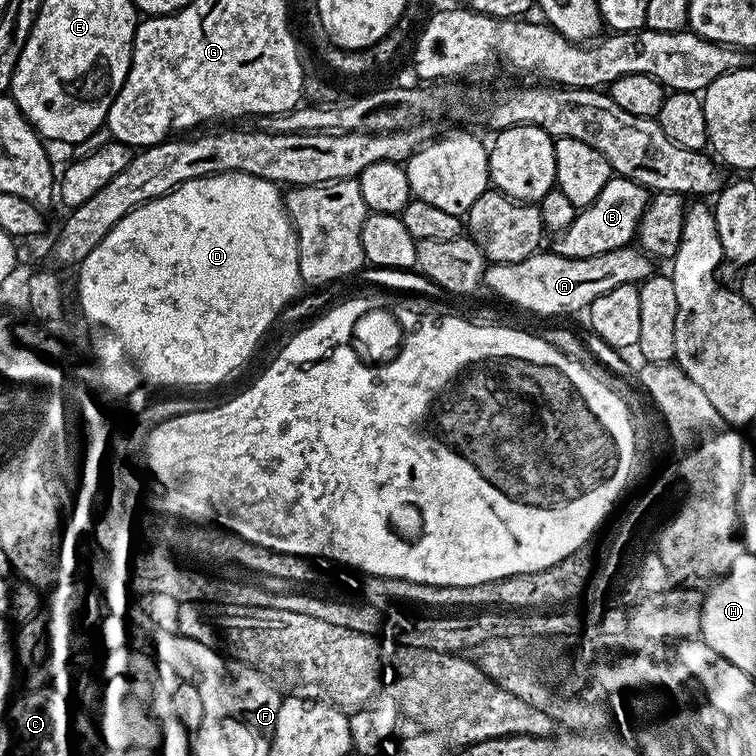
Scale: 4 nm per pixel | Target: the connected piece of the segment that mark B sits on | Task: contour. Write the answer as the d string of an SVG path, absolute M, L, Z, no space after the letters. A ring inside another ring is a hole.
M613 175L606 186L602 186L602 194L598 194L586 208L579 209L574 222L555 237L554 251L566 258L590 258L629 247L636 240L636 231L649 199L649 189L625 176Z

